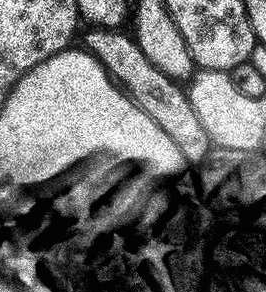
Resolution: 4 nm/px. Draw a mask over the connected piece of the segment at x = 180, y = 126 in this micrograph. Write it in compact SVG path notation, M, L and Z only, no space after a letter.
M92 28L88 34L83 35L83 47L87 53L93 55L95 59L111 74L111 77L133 99L140 109L155 120L160 128L167 132L172 142L180 149L187 165L200 166L210 157L210 151L214 148L210 137L206 133L200 118L196 116L195 109L192 108L187 91L175 79L160 72L158 68L144 55L143 50L133 37L120 30L103 30Z

